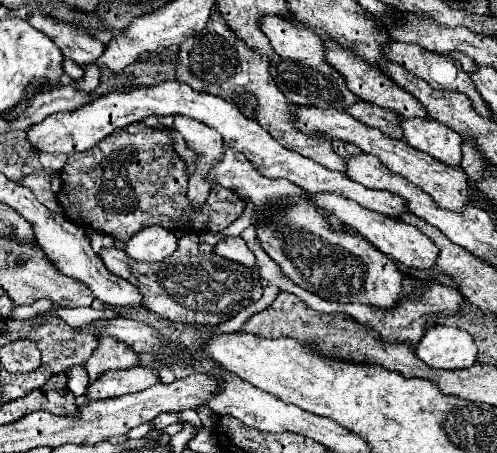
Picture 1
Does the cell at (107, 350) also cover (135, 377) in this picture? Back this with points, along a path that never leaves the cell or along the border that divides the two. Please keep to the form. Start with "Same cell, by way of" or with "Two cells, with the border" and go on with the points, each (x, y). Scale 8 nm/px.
Two cells, with the border (90, 382), (94, 382), (95, 380), (97, 380), (97, 378), (99, 378), (99, 376), (104, 375), (105, 372), (134, 368), (140, 365)

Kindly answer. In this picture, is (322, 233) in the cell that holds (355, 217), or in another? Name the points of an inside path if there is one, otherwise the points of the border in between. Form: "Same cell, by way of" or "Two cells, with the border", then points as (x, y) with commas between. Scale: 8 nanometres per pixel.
Two cells, with the border (344, 228), (359, 233), (365, 240), (373, 244), (375, 248), (378, 248), (378, 251), (393, 259), (396, 265), (406, 273)

